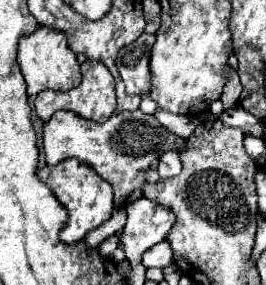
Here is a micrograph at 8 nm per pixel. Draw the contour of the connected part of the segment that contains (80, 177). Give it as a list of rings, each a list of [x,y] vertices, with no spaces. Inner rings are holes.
[[[67,159],[55,167],[43,167],[39,171],[41,181],[51,187],[53,195],[59,199],[59,203],[67,209],[67,221],[59,233],[59,237],[65,243],[77,243],[83,241],[83,237],[97,229],[101,223],[105,223],[111,217],[113,211],[113,189],[107,181],[103,181],[89,165],[77,161],[77,159]]]

